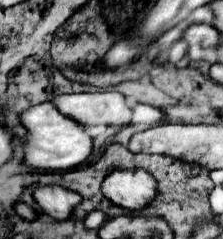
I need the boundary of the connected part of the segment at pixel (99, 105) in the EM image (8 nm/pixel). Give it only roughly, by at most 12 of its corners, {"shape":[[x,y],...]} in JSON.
{"shape":[[117,91],[61,95],[61,113],[85,125],[129,125]]}

